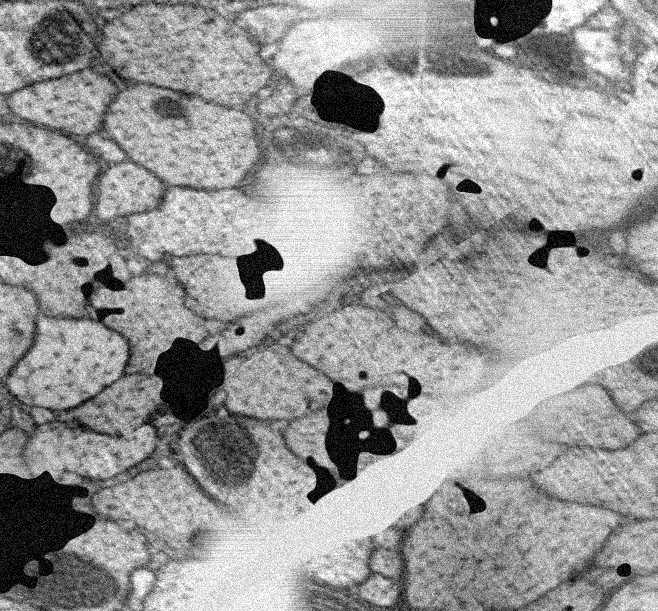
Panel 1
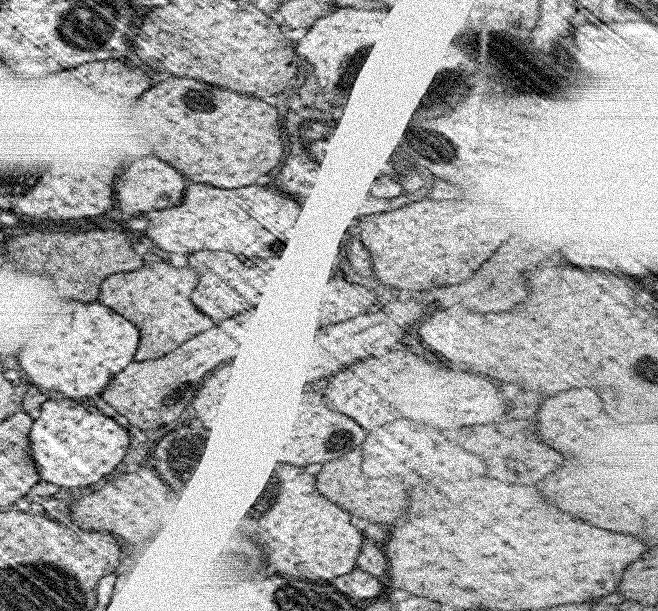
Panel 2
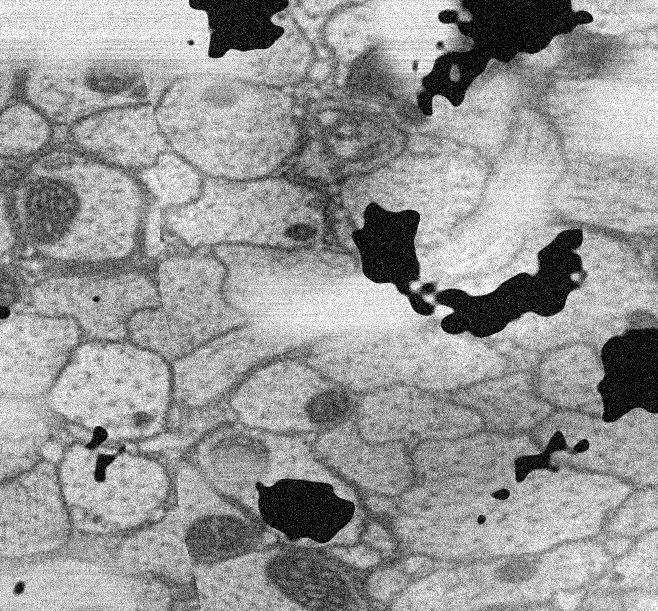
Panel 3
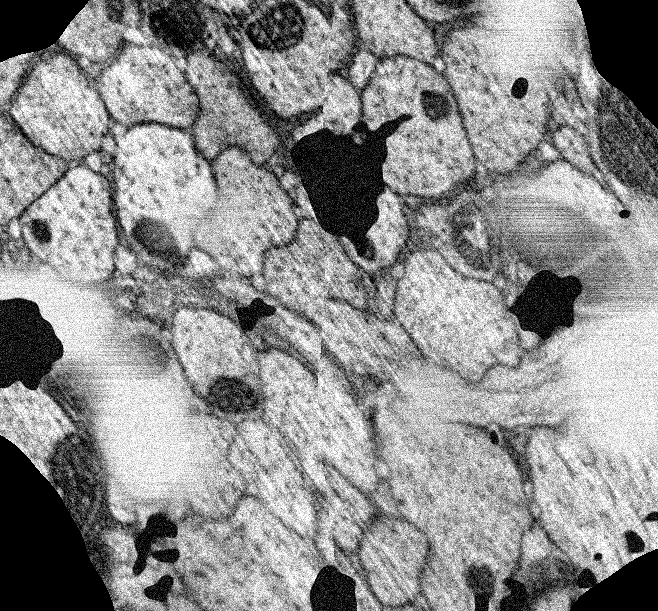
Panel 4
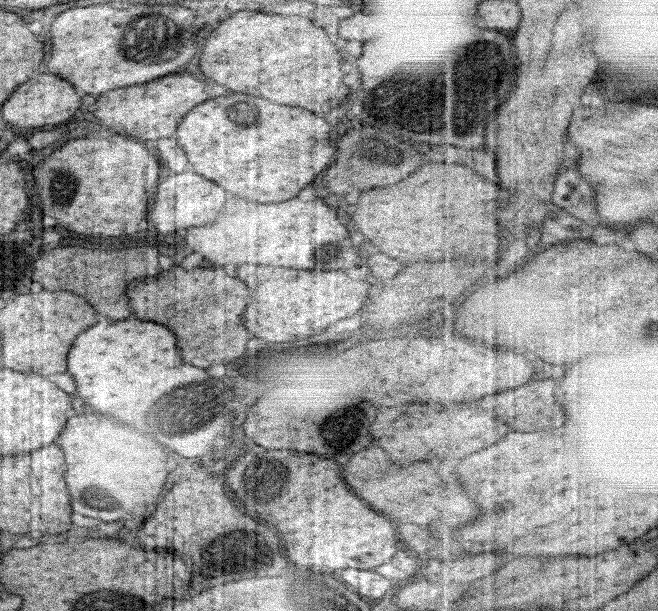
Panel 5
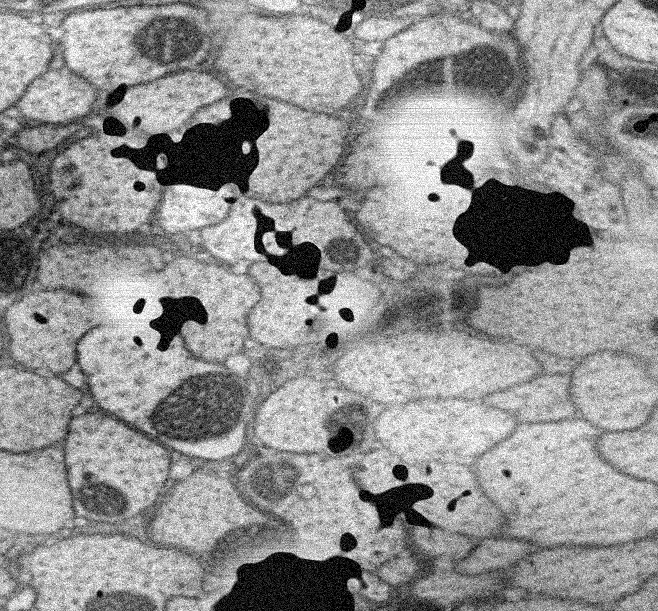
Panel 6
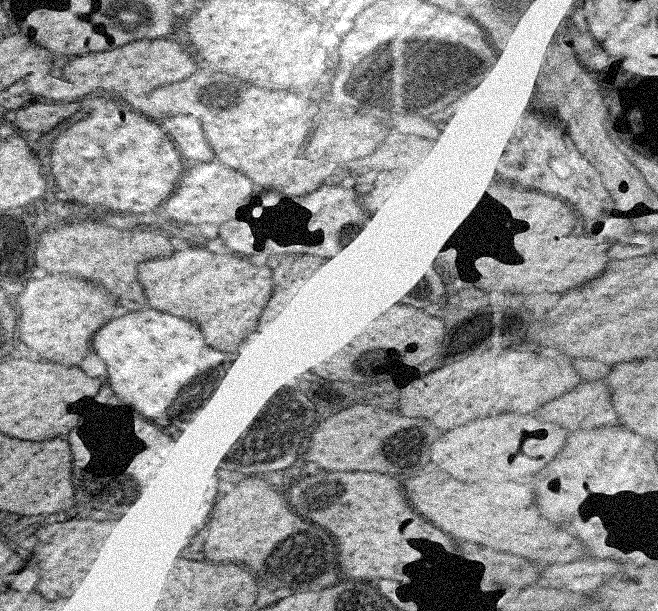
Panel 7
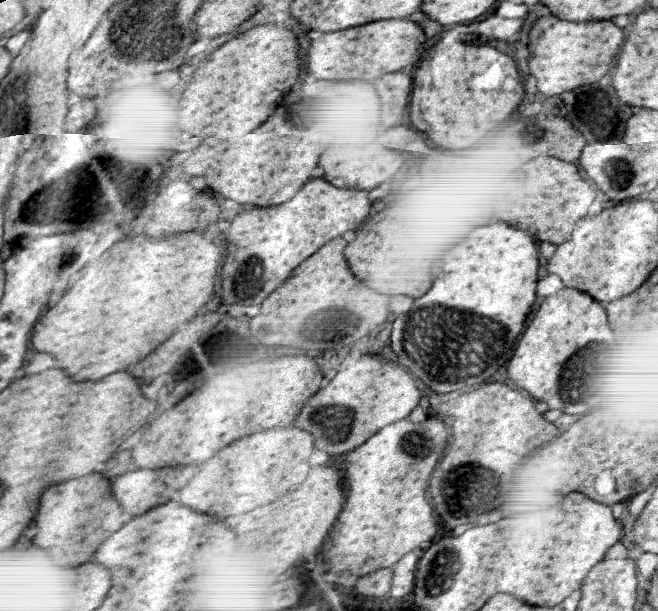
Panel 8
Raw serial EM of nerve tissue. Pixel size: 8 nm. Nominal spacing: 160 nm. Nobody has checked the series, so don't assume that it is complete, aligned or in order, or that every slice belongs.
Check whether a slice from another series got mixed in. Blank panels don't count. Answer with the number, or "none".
none

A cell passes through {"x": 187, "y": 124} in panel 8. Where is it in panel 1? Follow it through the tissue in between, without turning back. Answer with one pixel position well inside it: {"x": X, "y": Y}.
{"x": 197, "y": 51}

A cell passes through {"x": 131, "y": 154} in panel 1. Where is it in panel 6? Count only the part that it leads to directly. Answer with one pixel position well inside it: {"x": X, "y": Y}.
{"x": 275, "y": 153}

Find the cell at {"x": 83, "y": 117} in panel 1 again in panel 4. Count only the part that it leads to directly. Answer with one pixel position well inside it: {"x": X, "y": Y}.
{"x": 383, "y": 19}

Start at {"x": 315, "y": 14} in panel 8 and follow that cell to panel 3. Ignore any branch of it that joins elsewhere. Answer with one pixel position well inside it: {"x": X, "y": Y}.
{"x": 71, "y": 76}

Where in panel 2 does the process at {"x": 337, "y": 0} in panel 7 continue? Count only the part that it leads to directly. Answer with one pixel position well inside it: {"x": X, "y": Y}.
{"x": 303, "y": 12}

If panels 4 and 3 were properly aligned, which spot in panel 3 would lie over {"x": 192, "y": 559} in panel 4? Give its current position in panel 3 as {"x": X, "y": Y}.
{"x": 448, "y": 528}

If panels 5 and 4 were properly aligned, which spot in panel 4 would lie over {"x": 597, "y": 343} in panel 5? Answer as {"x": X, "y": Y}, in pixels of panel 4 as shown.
{"x": 444, "y": 533}

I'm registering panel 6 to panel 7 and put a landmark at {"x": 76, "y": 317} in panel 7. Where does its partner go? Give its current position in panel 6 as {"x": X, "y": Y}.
{"x": 73, "y": 327}

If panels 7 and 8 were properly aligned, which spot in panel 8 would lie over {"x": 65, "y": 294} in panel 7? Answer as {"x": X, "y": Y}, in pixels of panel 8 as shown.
{"x": 540, "y": 180}

